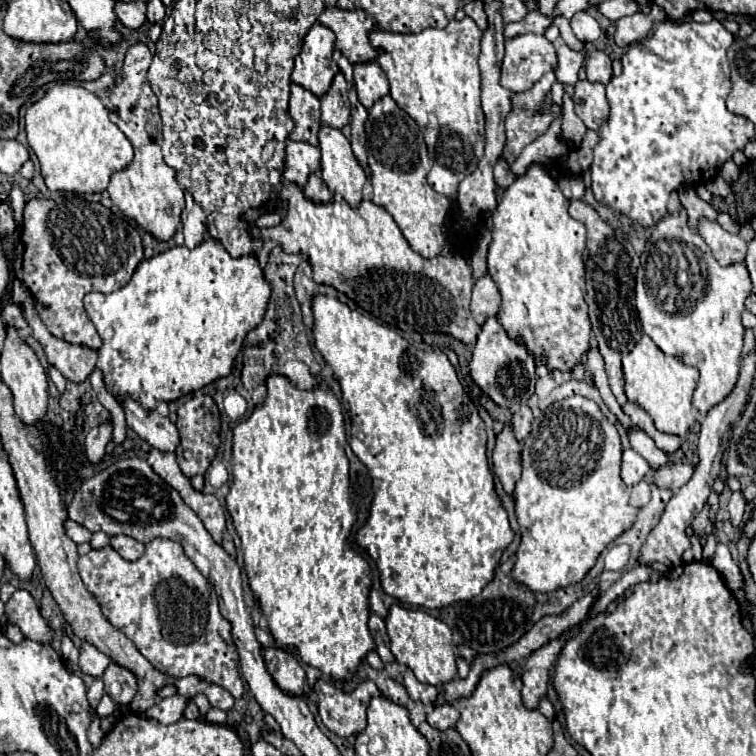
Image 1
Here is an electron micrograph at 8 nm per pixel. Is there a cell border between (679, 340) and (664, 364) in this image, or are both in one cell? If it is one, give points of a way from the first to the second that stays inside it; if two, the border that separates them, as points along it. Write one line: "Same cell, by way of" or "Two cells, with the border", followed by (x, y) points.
Two cells, with the border (643, 333), (651, 337), (655, 345), (665, 355), (678, 357), (685, 365), (696, 367), (699, 370), (700, 377), (692, 398), (694, 410), (698, 415)

